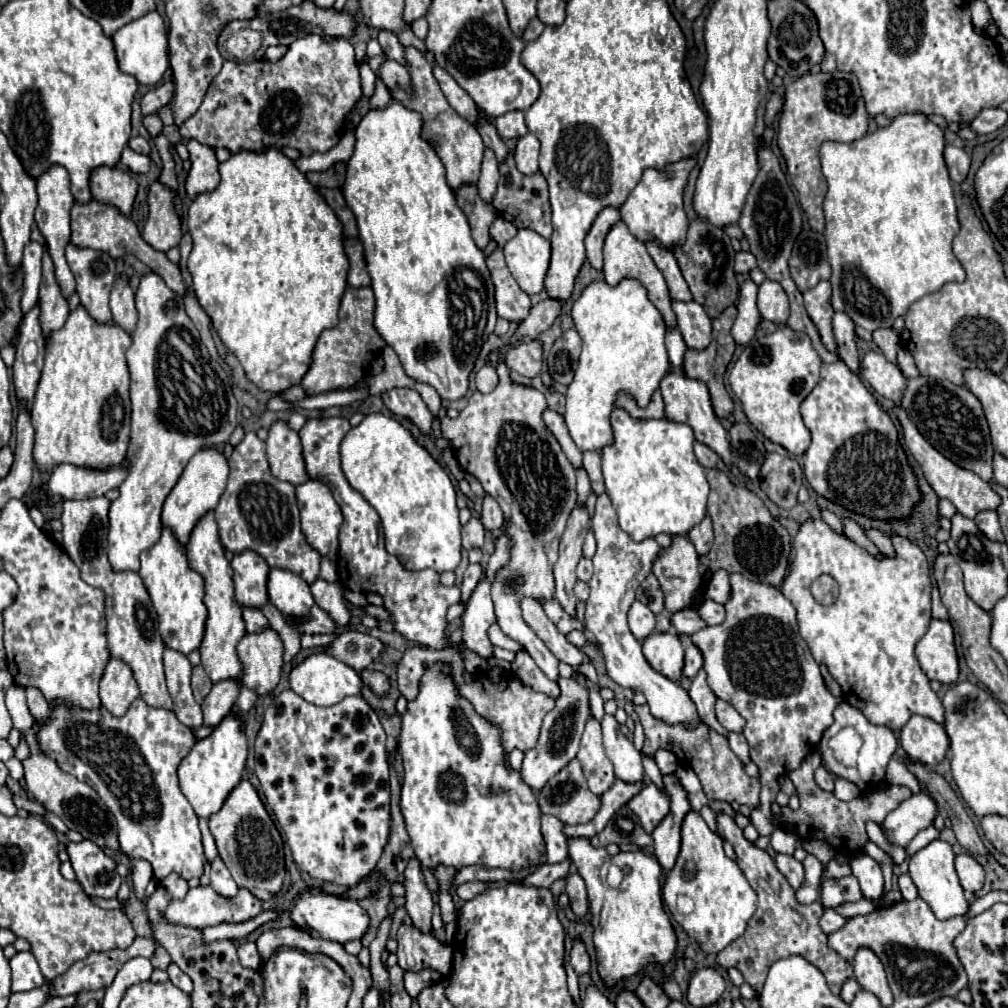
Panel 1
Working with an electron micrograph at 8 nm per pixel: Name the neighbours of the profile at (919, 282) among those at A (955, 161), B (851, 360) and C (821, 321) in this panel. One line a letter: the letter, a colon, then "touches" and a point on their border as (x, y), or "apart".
A: touches (946, 165)
B: touches (848, 316)
C: touches (831, 295)

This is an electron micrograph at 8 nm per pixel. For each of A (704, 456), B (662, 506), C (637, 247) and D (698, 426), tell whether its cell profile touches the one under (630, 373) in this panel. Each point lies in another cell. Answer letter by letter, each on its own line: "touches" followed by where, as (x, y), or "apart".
A: apart
B: touches (610, 429)
C: touches (647, 294)
D: touches (663, 377)

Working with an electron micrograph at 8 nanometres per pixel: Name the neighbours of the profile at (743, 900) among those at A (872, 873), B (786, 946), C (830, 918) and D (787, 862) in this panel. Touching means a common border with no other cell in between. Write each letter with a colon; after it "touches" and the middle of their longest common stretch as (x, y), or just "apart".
A: apart
B: touches (753, 912)
C: apart
D: apart

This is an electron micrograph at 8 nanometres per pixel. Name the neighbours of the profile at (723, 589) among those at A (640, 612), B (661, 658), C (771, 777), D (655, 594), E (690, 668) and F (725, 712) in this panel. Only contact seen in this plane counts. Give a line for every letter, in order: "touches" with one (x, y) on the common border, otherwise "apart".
A: apart
B: apart
C: touches (729, 590)
D: apart
E: apart
F: apart

